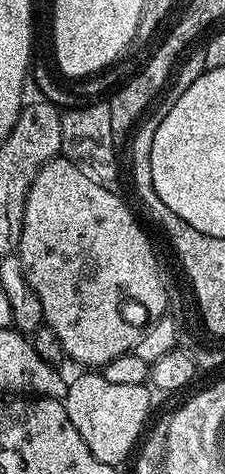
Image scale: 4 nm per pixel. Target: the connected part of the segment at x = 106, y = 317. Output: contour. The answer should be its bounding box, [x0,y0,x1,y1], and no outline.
[16,160,167,370]

